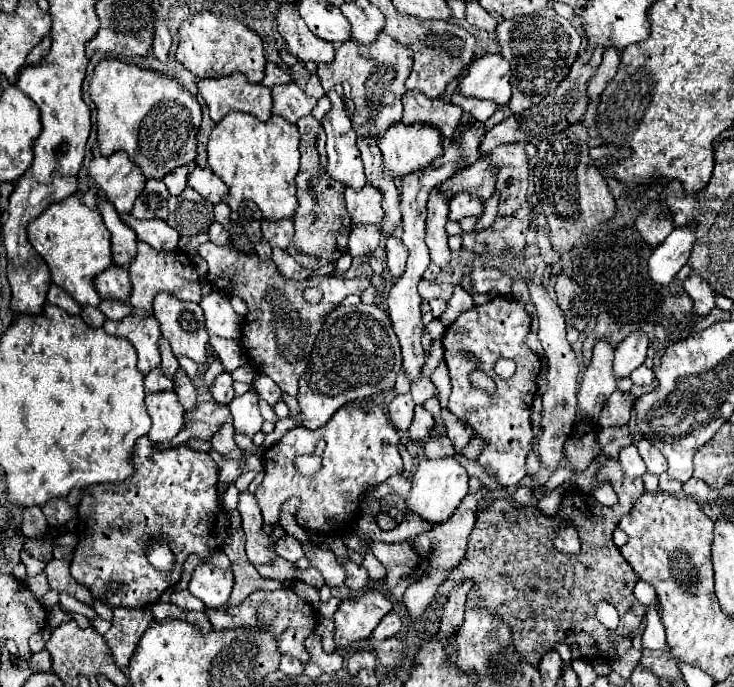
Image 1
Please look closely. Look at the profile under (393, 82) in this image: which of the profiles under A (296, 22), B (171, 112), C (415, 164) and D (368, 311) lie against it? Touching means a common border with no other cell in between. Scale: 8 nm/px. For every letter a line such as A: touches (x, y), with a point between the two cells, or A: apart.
A: touches (330, 61)
B: apart
C: touches (389, 127)
D: apart

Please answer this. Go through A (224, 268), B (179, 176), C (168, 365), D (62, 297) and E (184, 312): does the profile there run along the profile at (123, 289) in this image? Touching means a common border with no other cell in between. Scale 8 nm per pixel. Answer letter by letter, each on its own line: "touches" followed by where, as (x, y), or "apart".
A: apart
B: apart
C: apart
D: apart
E: apart

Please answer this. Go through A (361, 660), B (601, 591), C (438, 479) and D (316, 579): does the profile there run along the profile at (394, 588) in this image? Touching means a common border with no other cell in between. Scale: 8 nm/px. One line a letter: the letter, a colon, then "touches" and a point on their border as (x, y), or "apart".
A: apart
B: touches (467, 539)
C: touches (453, 512)
D: apart

